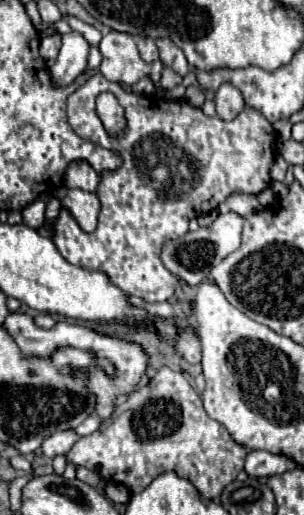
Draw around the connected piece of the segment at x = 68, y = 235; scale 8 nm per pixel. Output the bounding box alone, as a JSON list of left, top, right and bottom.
[52,73,276,303]

